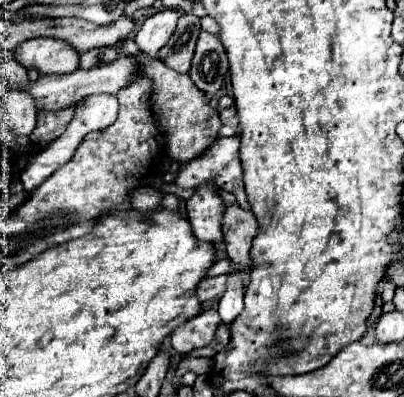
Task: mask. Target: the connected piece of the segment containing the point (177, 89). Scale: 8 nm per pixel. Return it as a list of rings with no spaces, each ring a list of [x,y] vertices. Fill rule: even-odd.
[[[134,40],[122,42],[122,52],[126,56],[132,56],[134,60],[140,60],[142,62],[142,76],[154,80],[152,108],[156,112],[158,126],[166,132],[166,138],[168,138],[166,150],[168,150],[168,156],[172,160],[176,160],[178,164],[188,164],[188,160],[194,160],[196,156],[200,156],[200,152],[204,152],[204,148],[208,148],[208,144],[212,144],[212,140],[218,140],[218,130],[222,126],[220,110],[210,106],[210,100],[206,98],[206,94],[200,92],[196,88],[196,84],[192,84],[188,74],[172,72],[162,62],[152,60],[150,56],[144,56],[138,50]]]

